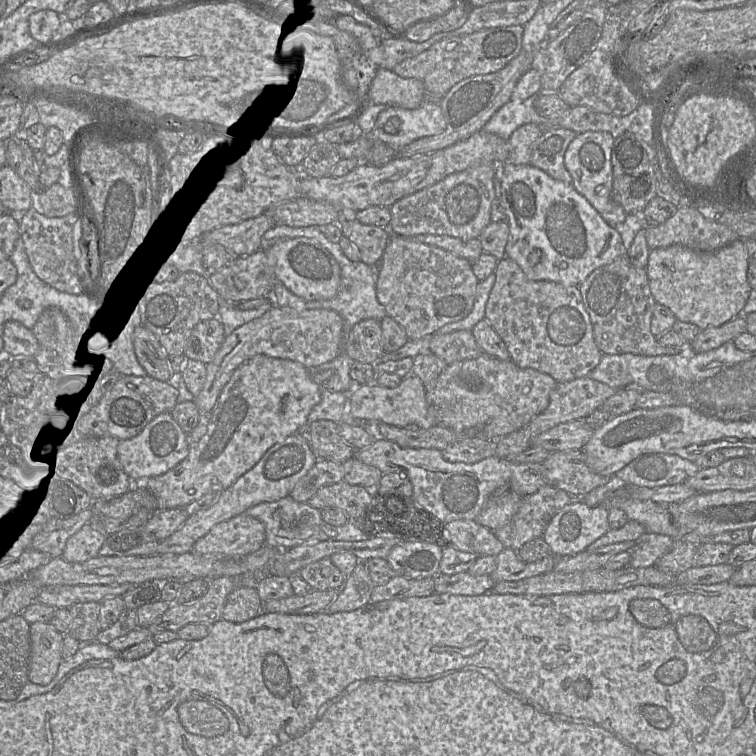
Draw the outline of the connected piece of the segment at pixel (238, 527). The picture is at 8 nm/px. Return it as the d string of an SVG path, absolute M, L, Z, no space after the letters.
M244 513L216 524L196 541L192 552L204 556L241 558L265 545L265 526Z

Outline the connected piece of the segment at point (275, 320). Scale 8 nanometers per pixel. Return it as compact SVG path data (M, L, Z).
M273 306L261 317L238 327L224 338L213 360L206 364L205 382L193 402L199 415L210 414L233 372L253 356L287 359L307 369L316 369L331 362L341 352L343 352L343 320L337 312L327 309L297 311L289 307Z

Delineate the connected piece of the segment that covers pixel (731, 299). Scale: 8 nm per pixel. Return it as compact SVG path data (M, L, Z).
M737 239L710 252L695 251L678 244L650 250L646 272L650 291L656 303L669 308L679 321L694 324L700 330L721 326L742 315L751 292L747 281L748 258L745 240Z

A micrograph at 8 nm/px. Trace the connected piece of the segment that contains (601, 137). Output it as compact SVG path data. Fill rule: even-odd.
M587 131L577 134L565 152L564 164L572 176L575 190L587 199L610 226L615 228L618 223L625 221L627 213L613 199L613 144L614 138L609 132Z

